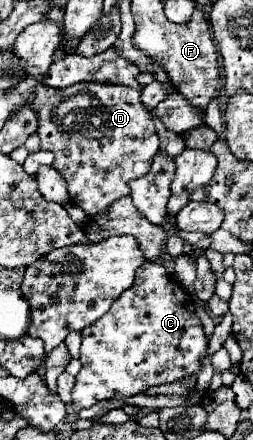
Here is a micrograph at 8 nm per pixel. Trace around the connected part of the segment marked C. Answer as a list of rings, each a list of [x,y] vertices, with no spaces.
[[[145,262],[139,266],[135,284],[125,290],[97,322],[81,330],[81,372],[73,388],[73,402],[79,408],[89,408],[99,400],[117,398],[127,400],[151,386],[171,384],[187,376],[197,376],[201,372],[201,360],[209,352],[209,340],[199,318],[193,312],[193,300],[187,290],[157,262]]]

